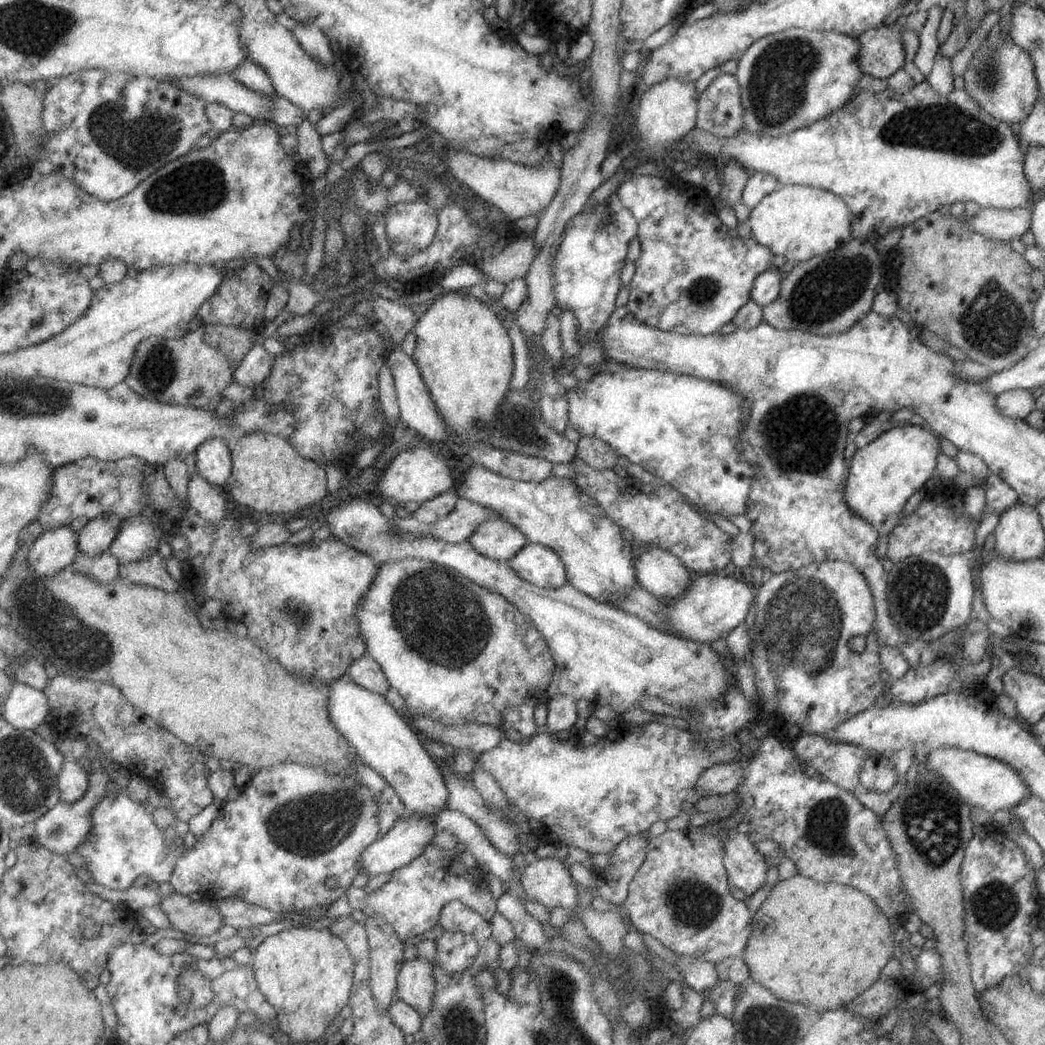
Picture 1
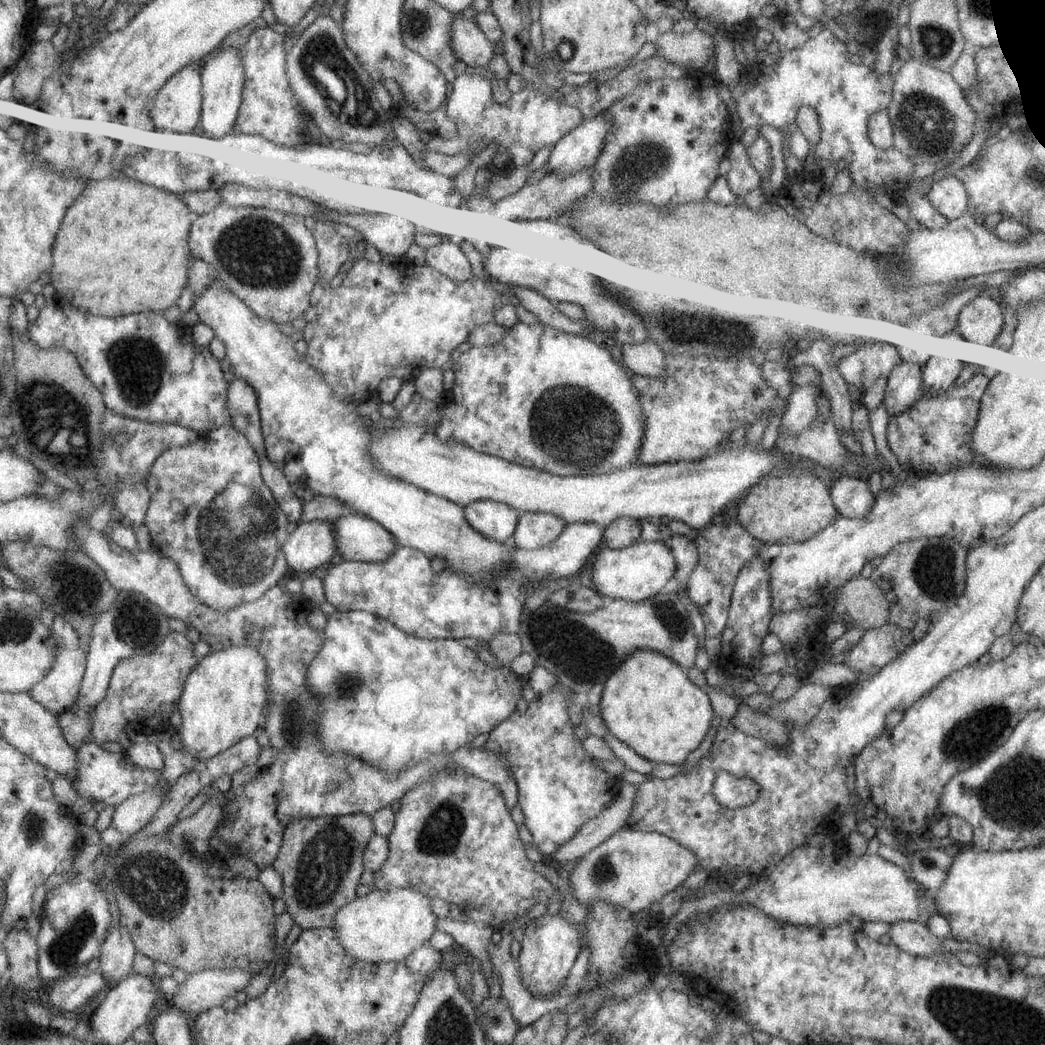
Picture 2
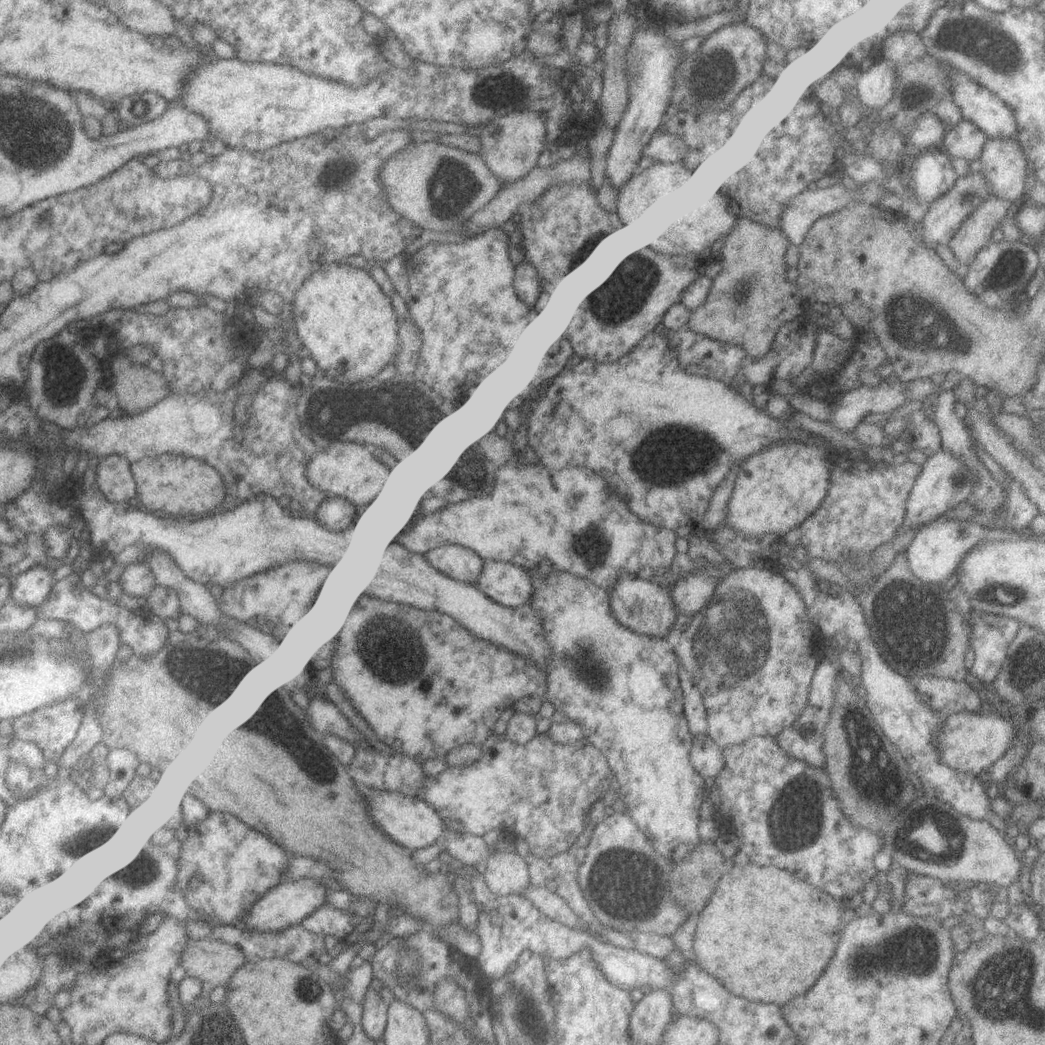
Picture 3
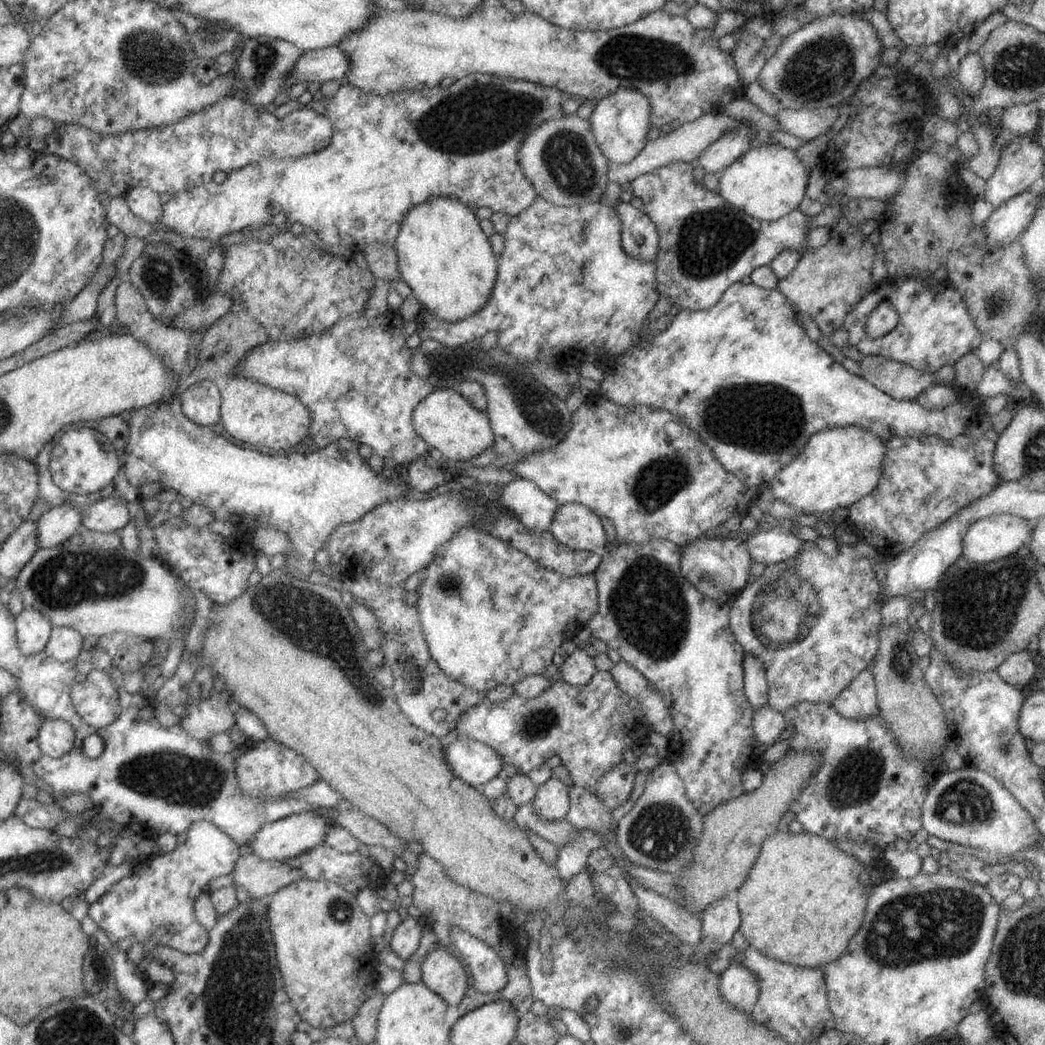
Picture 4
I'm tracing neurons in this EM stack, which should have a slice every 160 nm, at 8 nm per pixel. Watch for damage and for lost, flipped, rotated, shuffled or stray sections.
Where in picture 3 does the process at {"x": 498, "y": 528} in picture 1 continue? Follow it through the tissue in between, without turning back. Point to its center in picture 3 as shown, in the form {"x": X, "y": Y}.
{"x": 459, "y": 563}

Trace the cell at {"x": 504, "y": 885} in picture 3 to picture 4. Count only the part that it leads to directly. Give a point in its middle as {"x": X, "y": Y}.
{"x": 550, "y": 802}

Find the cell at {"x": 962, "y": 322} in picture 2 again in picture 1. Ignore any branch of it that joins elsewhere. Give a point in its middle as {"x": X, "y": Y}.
{"x": 56, "y": 550}

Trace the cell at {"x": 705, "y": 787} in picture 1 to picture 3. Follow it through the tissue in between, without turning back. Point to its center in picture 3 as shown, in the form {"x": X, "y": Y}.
{"x": 706, "y": 759}

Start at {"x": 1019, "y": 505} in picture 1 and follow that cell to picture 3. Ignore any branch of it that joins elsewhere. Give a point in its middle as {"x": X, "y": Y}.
{"x": 934, "y": 555}

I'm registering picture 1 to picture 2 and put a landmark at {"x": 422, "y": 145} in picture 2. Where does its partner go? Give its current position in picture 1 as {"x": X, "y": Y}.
{"x": 505, "y": 925}

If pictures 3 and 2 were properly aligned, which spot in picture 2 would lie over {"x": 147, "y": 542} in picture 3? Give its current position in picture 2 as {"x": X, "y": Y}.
{"x": 808, "y": 445}

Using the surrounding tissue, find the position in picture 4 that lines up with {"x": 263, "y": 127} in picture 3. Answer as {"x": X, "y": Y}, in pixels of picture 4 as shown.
{"x": 388, "y": 74}

